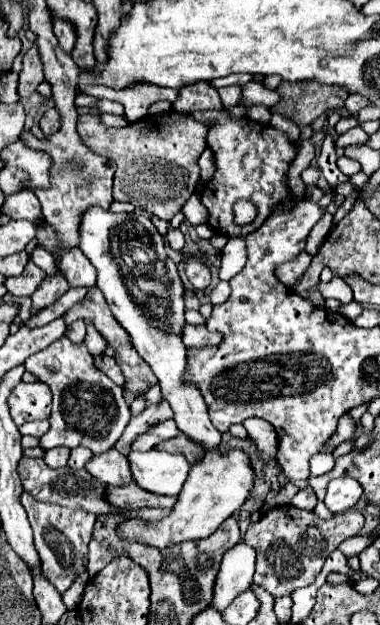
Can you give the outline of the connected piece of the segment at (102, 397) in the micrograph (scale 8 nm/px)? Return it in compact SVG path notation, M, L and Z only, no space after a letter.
M63 336L39 354L27 358L25 368L41 382L49 384L53 392L53 412L49 418L51 428L39 440L43 450L55 446L85 446L93 454L103 454L103 450L111 450L115 446L131 418L129 406L123 400L123 388L95 368L93 356L85 346L75 346L67 336Z

